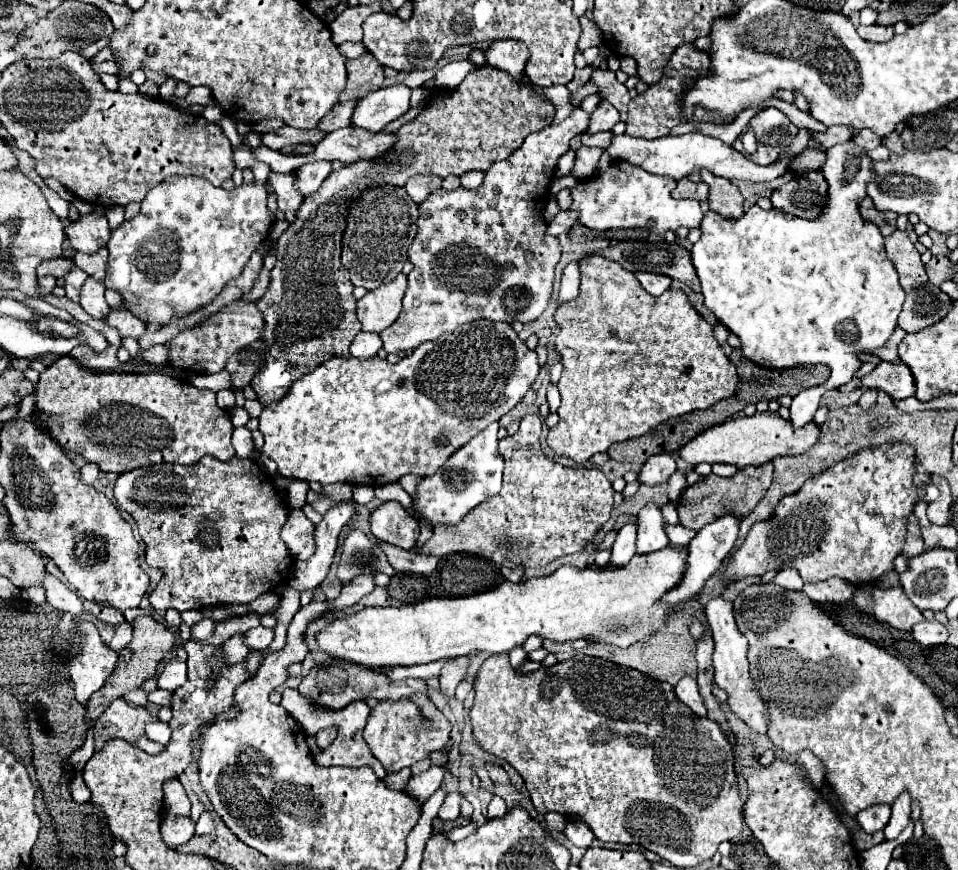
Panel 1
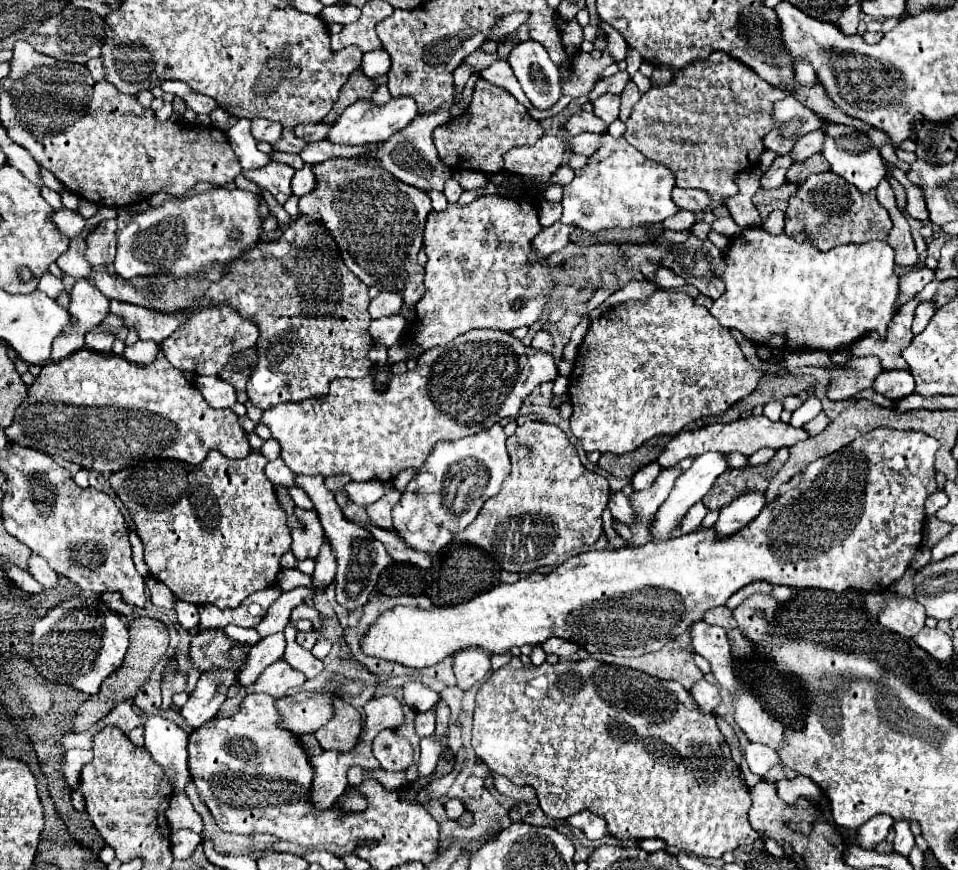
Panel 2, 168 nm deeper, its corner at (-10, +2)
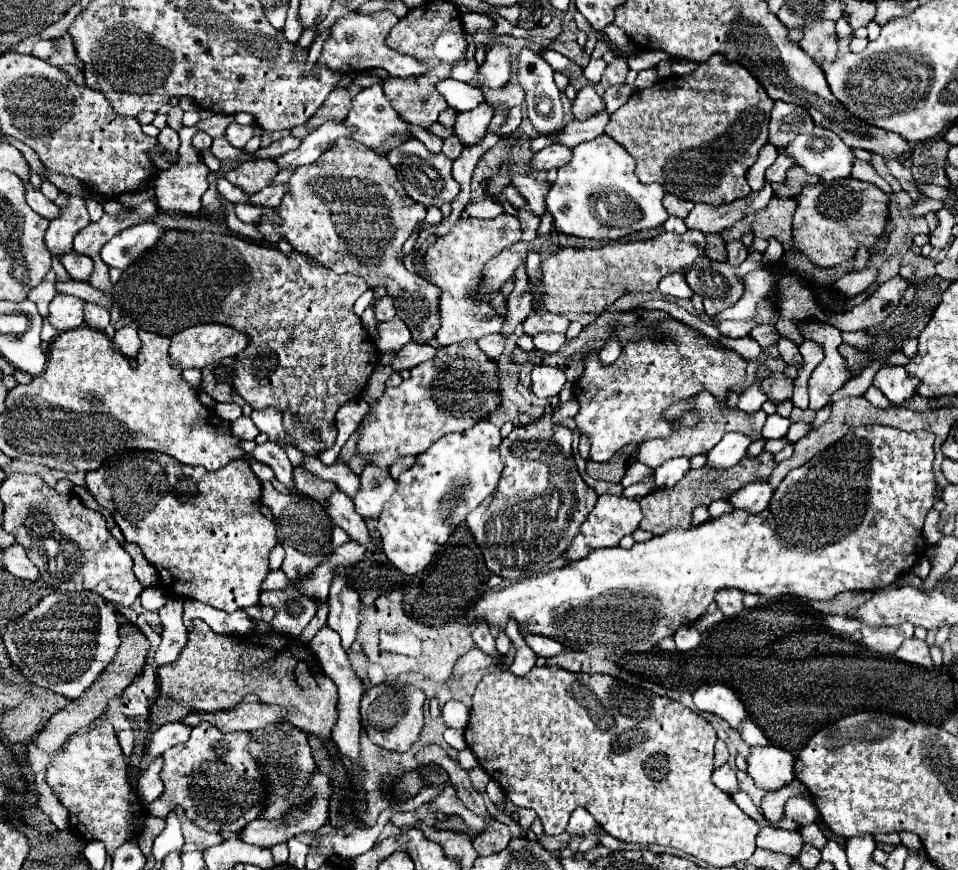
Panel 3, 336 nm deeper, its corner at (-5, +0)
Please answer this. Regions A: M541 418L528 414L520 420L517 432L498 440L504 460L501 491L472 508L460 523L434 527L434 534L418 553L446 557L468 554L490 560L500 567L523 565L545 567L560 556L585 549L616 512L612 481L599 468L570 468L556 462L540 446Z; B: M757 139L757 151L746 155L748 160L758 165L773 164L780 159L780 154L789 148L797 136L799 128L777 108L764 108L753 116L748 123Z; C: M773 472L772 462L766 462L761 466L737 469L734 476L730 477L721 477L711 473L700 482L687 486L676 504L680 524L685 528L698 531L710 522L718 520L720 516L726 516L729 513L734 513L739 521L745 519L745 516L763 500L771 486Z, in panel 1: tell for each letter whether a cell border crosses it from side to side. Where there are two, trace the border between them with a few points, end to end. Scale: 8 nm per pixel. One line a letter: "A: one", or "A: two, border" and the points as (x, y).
A: one
B: one
C: one

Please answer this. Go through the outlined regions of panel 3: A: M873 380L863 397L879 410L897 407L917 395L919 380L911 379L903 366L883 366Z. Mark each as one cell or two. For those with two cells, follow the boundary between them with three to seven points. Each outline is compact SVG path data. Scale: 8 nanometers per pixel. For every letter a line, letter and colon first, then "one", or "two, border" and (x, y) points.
A: two, border (873, 384), (885, 396), (897, 405)

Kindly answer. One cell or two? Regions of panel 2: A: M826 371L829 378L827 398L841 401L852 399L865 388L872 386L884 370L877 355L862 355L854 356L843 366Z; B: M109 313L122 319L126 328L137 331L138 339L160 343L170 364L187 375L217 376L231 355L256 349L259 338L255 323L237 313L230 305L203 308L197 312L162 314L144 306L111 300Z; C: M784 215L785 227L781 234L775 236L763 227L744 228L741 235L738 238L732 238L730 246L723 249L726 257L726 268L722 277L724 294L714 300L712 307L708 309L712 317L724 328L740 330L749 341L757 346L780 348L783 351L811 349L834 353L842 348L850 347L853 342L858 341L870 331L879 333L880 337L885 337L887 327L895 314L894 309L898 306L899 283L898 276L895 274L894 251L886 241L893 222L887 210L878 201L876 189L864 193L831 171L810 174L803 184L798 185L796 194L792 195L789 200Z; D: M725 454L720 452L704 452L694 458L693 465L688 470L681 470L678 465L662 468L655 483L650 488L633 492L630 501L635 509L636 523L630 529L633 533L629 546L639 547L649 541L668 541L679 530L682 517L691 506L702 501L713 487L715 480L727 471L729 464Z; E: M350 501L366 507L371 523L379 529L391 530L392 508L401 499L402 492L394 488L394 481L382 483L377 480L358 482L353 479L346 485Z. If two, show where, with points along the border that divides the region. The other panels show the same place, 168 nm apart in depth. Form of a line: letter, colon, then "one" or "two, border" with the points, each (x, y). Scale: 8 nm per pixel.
A: one
B: two, border (192, 312), (173, 333), (160, 343)
C: two, border (784, 231), (797, 241), (809, 240), (823, 251), (839, 244), (874, 239), (885, 241)
D: two, border (684, 471), (676, 478), (667, 497), (655, 512), (649, 527), (651, 539)
E: two, border (386, 484), (386, 490), (377, 499), (365, 506)

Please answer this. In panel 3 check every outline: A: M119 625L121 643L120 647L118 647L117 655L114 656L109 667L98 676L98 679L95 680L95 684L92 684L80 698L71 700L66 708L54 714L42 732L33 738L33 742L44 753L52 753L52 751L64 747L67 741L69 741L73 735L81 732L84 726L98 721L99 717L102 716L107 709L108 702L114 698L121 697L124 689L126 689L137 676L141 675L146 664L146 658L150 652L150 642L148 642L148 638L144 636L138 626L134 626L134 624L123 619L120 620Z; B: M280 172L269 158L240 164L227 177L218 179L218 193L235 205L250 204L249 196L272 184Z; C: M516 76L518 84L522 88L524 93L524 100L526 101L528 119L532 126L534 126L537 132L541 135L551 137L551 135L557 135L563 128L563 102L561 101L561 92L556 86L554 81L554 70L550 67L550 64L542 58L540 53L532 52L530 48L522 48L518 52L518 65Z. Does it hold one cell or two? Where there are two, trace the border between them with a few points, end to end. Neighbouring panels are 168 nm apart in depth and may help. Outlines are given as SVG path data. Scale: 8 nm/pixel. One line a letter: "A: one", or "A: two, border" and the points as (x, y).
A: one
B: two, border (225, 179), (228, 179), (250, 194)
C: one

